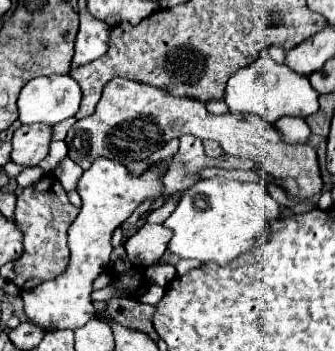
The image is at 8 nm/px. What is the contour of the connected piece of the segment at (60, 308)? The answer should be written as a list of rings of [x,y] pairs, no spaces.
[[[100,157],[88,171],[82,173],[76,191],[82,197],[82,209],[68,229],[70,263],[66,271],[52,281],[40,283],[30,291],[22,291],[26,319],[44,331],[78,329],[96,317],[90,293],[94,279],[108,269],[108,259],[113,250],[112,233],[144,199],[158,199],[162,195],[162,177],[156,167],[150,167],[142,177],[134,177],[122,163]]]

